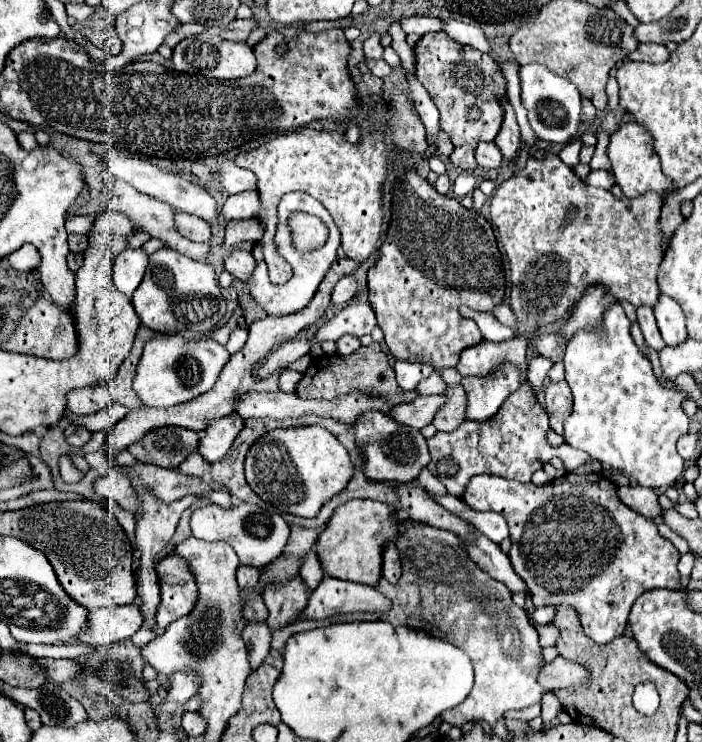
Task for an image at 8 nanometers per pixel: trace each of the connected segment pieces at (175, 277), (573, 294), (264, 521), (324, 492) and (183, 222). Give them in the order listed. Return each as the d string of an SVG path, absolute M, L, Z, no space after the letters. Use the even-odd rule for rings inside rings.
M160 248L148 256L148 274L144 274L144 282L136 288L132 304L146 328L166 334L202 334L212 330L226 314L226 302L220 294L214 268L172 248Z
M546 154L544 160L536 160L534 156L528 158L528 164L526 168L518 174L518 176L512 176L508 178L498 190L496 194L492 196L492 224L498 228L498 234L500 234L500 242L506 250L506 256L510 260L510 282L512 282L512 290L510 290L510 308L516 316L516 324L518 324L518 330L516 334L528 334L528 336L534 336L540 328L546 328L558 320L562 320L564 316L570 314L570 310L574 308L574 304L584 296L584 292L590 288L590 286L602 286L610 296L614 296L616 300L628 300L630 304L634 304L636 308L638 306L654 306L658 302L658 296L660 296L660 288L658 288L658 266L662 262L662 256L664 256L664 250L662 250L662 230L660 230L660 210L662 210L662 204L664 200L660 198L660 194L656 192L644 192L642 196L638 198L622 198L618 200L612 192L604 190L604 188L596 188L596 186L588 186L584 184L570 166L566 166L556 154ZM574 208L576 210L576 216L574 220L568 220L566 218L566 212Z
M240 502L238 506L232 506L232 508L222 508L216 504L202 504L192 512L190 526L192 526L194 538L208 540L208 542L224 540L234 548L234 552L240 558L240 564L254 566L254 568L262 568L274 562L282 554L286 540L290 536L290 528L286 520L272 506L268 504L258 506L252 502Z
M320 426L272 430L254 442L246 456L246 480L250 488L264 502L302 518L314 518L332 496L346 488L352 474L354 464L344 444Z
M176 214L176 228L182 236L196 240L196 242L208 242L212 236L210 224L190 214Z

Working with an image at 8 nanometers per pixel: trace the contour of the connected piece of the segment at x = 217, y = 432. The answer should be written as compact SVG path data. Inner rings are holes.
M228 414L224 418L210 422L210 426L204 430L200 438L198 452L208 462L216 462L224 458L224 454L230 450L234 438L240 434L242 428L244 428L244 420L238 414Z

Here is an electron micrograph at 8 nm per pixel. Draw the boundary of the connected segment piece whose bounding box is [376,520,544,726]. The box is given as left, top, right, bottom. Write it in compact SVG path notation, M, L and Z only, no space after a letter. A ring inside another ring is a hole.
M406 520L402 522L402 532L396 540L396 548L402 560L402 576L396 584L388 584L384 576L380 578L376 590L380 590L380 594L384 594L392 602L392 608L384 614L378 614L378 618L392 622L394 626L404 624L420 628L432 636L448 640L454 646L462 648L474 664L472 692L466 696L462 704L458 704L452 710L446 710L440 716L442 722L448 722L452 726L462 726L474 720L494 724L498 718L502 718L506 710L524 710L540 702L544 688L538 684L538 672L544 666L544 660L542 648L538 644L538 632L532 626L528 614L512 602L510 590L502 582L496 582L486 572L482 572L476 566L476 562L472 562L472 558L468 556L464 542L448 530L440 530L416 520Z

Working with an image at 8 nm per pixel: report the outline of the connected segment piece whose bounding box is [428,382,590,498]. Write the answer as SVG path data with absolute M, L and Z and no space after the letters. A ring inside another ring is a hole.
M524 382L510 398L500 406L494 418L488 418L488 422L472 422L466 420L458 430L454 432L436 432L428 440L430 448L430 472L446 486L448 494L462 496L470 478L476 474L496 474L502 478L512 478L518 482L530 482L530 476L540 470L550 458L558 456L564 462L566 472L576 470L586 460L590 460L588 454L562 444L560 448L552 448L546 442L546 434L550 430L548 414L538 402L538 396L532 394L532 388L528 382Z

